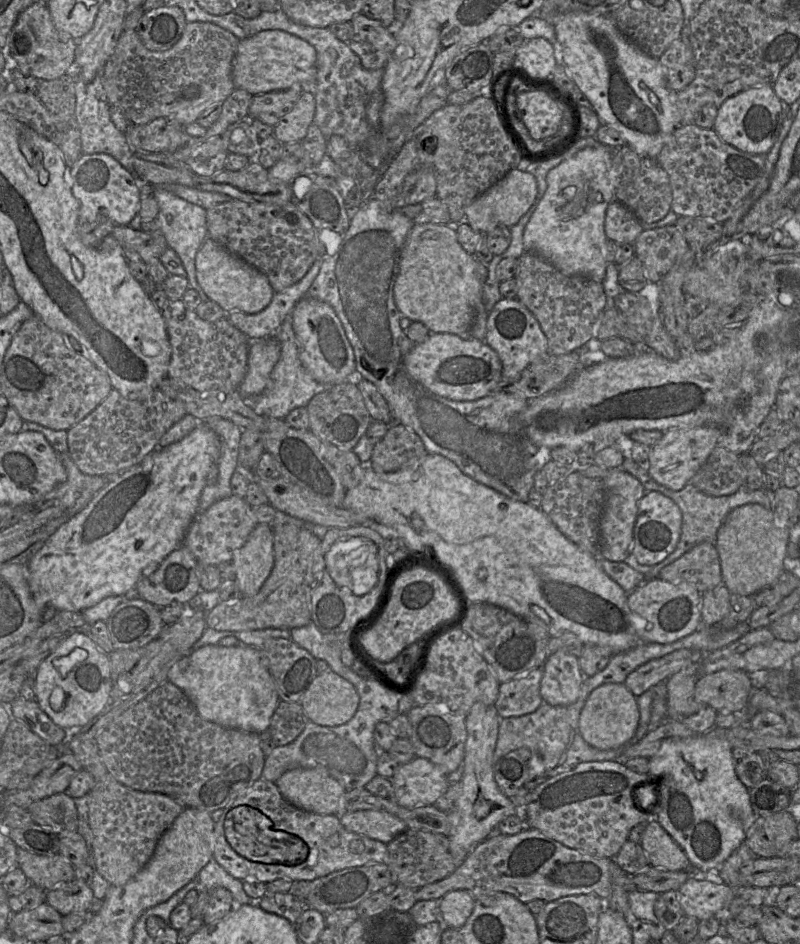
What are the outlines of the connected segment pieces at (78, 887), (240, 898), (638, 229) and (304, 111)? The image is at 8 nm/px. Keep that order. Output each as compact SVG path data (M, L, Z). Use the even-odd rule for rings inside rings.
M73 880L46 892L45 902L62 916L90 910L93 891L83 880Z
M212 857L197 875L199 886L206 890L223 887L233 896L236 905L258 905L260 899L249 897L244 889L243 882L232 877Z
M617 200L608 205L604 226L607 238L619 245L634 243L644 231L642 223L635 214Z
M303 92L293 109L273 127L273 136L281 143L302 141L315 116L315 95Z

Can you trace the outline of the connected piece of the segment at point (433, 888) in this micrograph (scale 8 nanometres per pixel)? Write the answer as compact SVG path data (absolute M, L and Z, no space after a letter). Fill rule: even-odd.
M526 827L514 835L504 835L501 833L490 835L487 839L473 847L463 863L450 875L416 890L416 900L440 900L450 891L466 890L475 900L482 896L504 892L511 894L525 904L533 899L550 902L564 896L578 894L596 894L605 901L610 897L614 884L622 886L627 891L636 889L632 876L619 867L614 859L599 858L569 848L557 840L548 837L540 830Z

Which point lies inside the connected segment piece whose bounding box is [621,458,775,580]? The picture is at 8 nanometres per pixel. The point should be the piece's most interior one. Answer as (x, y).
(702, 515)

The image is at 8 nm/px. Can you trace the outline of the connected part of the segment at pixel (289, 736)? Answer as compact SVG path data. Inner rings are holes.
M280 700L270 720L271 741L283 746L294 741L310 721L299 702Z

